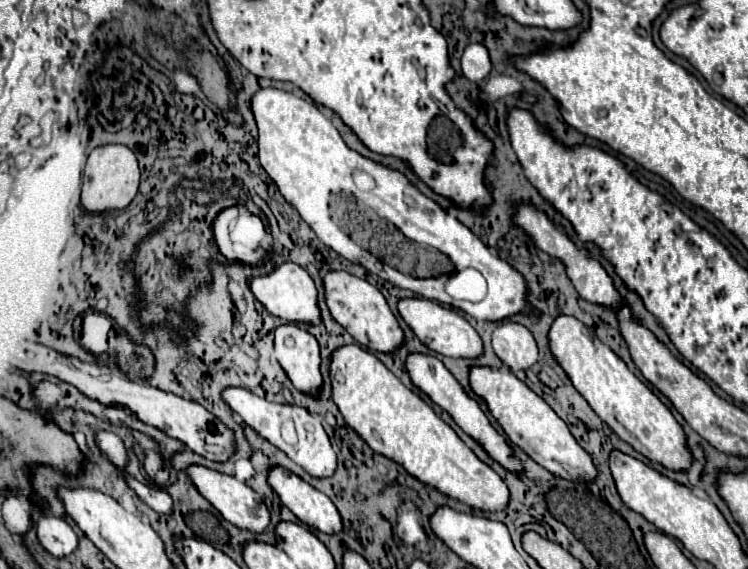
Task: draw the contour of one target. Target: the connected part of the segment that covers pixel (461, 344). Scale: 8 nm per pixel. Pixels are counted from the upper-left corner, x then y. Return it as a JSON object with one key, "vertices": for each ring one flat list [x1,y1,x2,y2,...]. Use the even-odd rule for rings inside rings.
{"vertices":[[403,299,399,301,399,313,405,323,415,331,415,335,425,343,431,351,447,355,447,357,461,357,461,359,477,359,483,355,483,341,477,331,455,311,443,307,437,301,429,299]]}

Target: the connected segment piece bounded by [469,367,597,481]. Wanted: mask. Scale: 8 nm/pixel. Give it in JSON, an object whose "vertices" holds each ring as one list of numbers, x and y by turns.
{"vertices":[[475,367,471,369,469,381,471,381,471,389,487,401,489,411,503,427,509,443,525,451,533,461,537,461,541,467,545,467,547,471,551,471,553,475,561,479,595,481,597,469,593,465,593,459,571,435,567,423,537,393,533,393,523,381,519,381,513,373,505,369]]}

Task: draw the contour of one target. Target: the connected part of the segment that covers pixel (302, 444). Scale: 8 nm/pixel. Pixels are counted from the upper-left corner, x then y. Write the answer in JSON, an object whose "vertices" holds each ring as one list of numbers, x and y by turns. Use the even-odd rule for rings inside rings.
{"vertices":[[229,387,223,391,225,403,243,417,243,423,253,427,261,437,265,437,269,443,273,443,277,449,281,449,289,459,293,459,297,465,301,465,309,475,313,477,331,477,337,469,337,453,331,447,329,435,321,427,321,421,317,417,311,417,305,407,287,405,287,403,271,403,265,401,251,391]]}

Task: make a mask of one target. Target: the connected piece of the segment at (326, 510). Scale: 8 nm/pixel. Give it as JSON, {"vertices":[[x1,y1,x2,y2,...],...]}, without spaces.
{"vertices":[[273,467,269,471,269,485,281,497,283,505,289,507,305,525,329,535,343,531,341,515,333,501,297,475,283,467]]}

